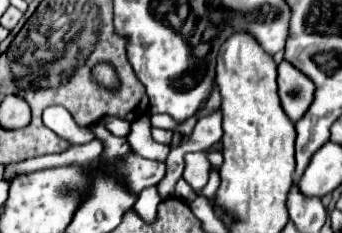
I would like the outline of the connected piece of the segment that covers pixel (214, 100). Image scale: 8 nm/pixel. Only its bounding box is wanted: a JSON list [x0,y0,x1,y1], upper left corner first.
[201,81,221,116]

